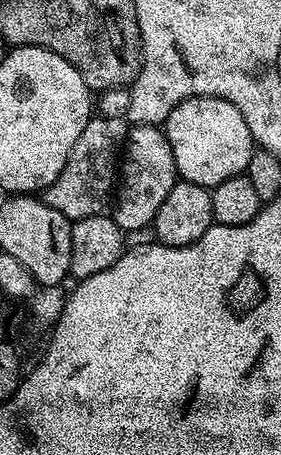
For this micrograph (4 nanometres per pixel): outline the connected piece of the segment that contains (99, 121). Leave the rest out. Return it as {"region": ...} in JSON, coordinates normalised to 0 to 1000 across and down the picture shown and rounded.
{"region":[[[367,259],[317,262],[306,284],[292,284],[292,301],[263,310],[263,327],[249,327],[249,345],[221,380],[206,380],[206,398],[192,398],[192,407],[178,407],[149,422],[157,446],[178,451],[178,459],[206,459],[206,468],[221,468],[249,486],[359,470],[402,435],[406,404],[420,393],[420,314],[399,308],[381,277],[388,279],[388,273]]]}

